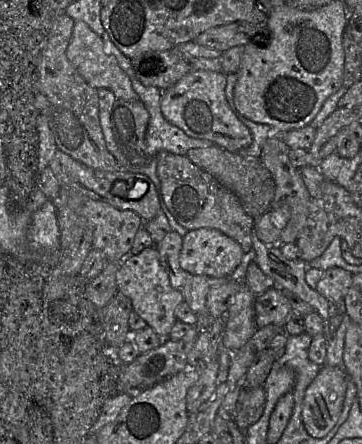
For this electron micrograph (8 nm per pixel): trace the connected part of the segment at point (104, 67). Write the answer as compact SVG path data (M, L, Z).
M75 21L73 35L67 48L67 57L86 82L96 88L111 90L116 99L135 101L139 99L129 76L119 66L116 58L105 52L103 38L83 21Z

